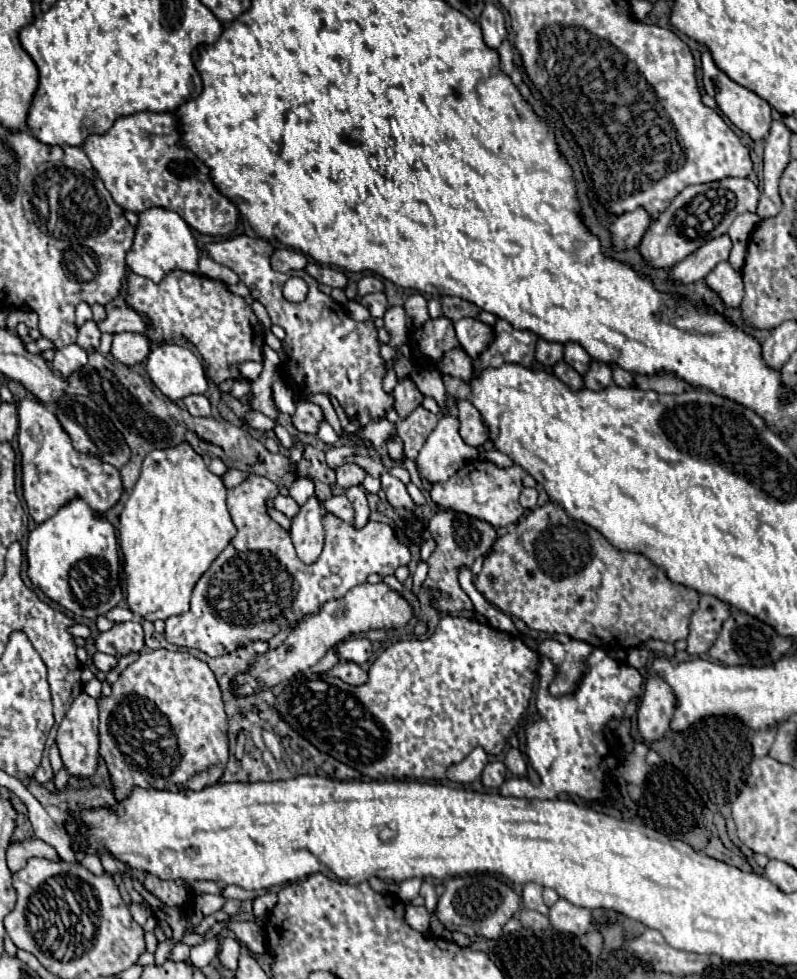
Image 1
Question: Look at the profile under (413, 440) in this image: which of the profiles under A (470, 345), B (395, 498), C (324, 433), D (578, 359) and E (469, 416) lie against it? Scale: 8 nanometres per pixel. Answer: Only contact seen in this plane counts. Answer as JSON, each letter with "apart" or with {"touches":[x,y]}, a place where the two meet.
{"A":"apart","B":"apart","C":"apart","D":"apart","E":"apart"}

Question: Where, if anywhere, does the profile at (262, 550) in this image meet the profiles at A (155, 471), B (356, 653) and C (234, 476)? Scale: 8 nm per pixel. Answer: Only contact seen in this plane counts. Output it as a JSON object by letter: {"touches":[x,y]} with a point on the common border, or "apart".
{"A":{"touches":[214,558]},"B":"apart","C":{"touches":[240,483]}}

